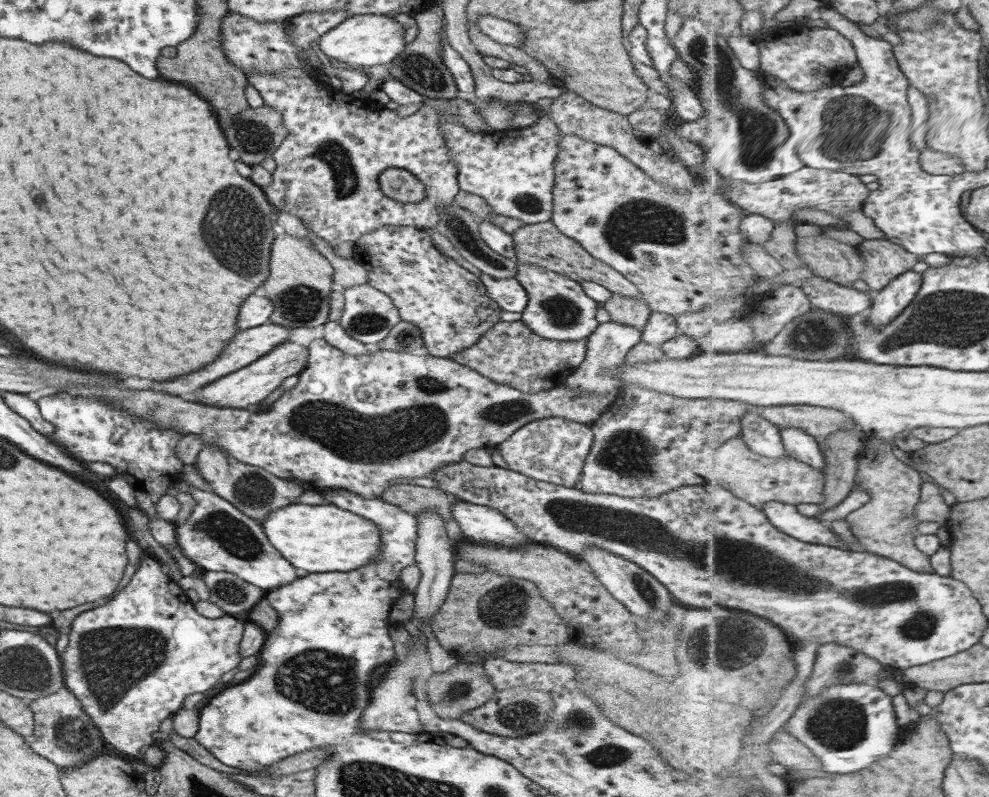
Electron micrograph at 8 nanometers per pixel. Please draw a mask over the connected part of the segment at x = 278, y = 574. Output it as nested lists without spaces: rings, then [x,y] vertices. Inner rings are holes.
[[[191,487],[195,508],[184,522],[175,524],[175,528],[177,544],[192,563],[206,571],[237,574],[266,591],[275,591],[303,575],[270,544],[259,521],[246,516],[216,493]]]

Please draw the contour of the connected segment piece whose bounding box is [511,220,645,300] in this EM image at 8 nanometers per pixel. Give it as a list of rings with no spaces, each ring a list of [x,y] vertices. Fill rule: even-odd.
[[[551,220],[522,225],[511,235],[513,236],[517,261],[520,263],[536,265],[536,267],[548,271],[570,276],[572,280],[580,284],[584,281],[594,281],[617,295],[645,300],[642,292],[632,282],[629,282],[624,275],[585,252],[584,248],[573,238],[564,236]]]

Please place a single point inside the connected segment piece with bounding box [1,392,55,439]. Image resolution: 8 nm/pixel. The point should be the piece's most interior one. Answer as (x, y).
(21, 403)

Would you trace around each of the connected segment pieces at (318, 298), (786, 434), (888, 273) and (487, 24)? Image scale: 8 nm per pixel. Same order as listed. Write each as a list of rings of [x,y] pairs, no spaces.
[[[288,233],[274,236],[271,244],[270,275],[263,283],[264,297],[275,304],[270,322],[292,328],[314,328],[326,324],[329,318],[330,294],[332,294],[334,268],[326,257],[312,249],[304,239]]]
[[[787,428],[783,430],[783,441],[790,455],[825,472],[828,470],[825,454],[814,435],[801,428]]]
[[[866,239],[858,247],[862,250],[862,256],[868,258],[862,279],[874,292],[881,292],[896,278],[914,271],[914,266],[922,260],[920,256],[908,252],[905,246],[890,239]]]
[[[490,13],[479,16],[478,28],[492,40],[516,49],[520,49],[525,42],[525,30],[520,25],[511,24]]]

